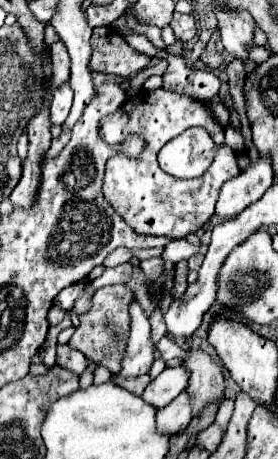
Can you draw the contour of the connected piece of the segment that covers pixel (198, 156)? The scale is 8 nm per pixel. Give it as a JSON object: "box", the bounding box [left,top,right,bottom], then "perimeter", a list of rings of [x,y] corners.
{"box":[159,128,217,178],"perimeter":[[[189,128],[159,152],[159,166],[175,178],[197,178],[213,162],[217,144],[205,128]]]}

